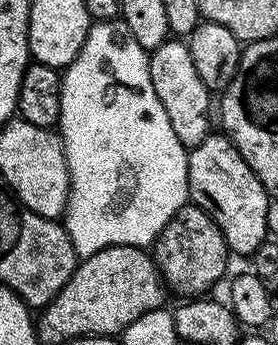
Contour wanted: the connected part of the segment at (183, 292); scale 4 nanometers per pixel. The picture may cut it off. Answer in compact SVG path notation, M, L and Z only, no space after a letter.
M186 202L176 214L163 226L157 239L151 245L153 261L161 271L161 279L166 289L179 298L201 298L208 288L213 288L221 279L226 279L225 271L229 268L231 253L219 226L212 218L192 202Z

